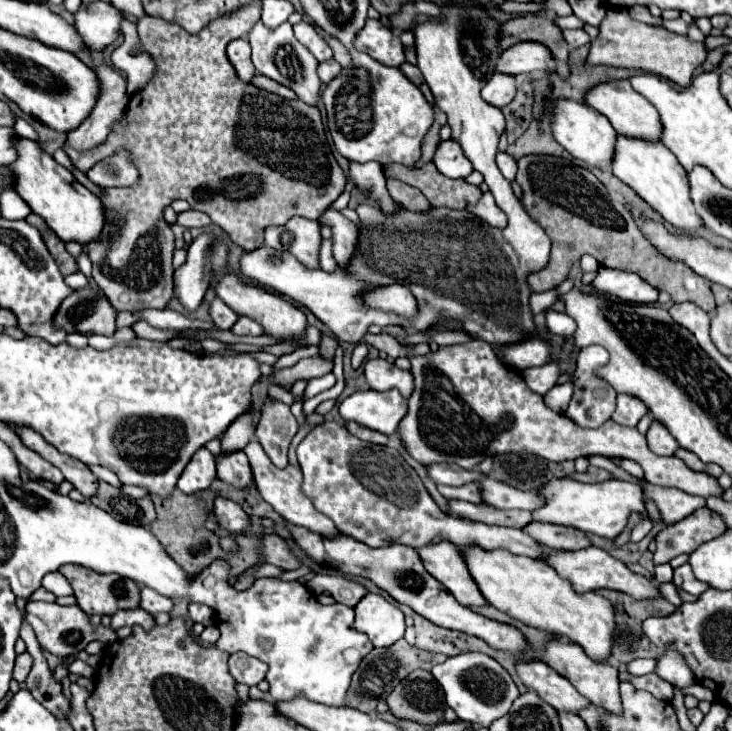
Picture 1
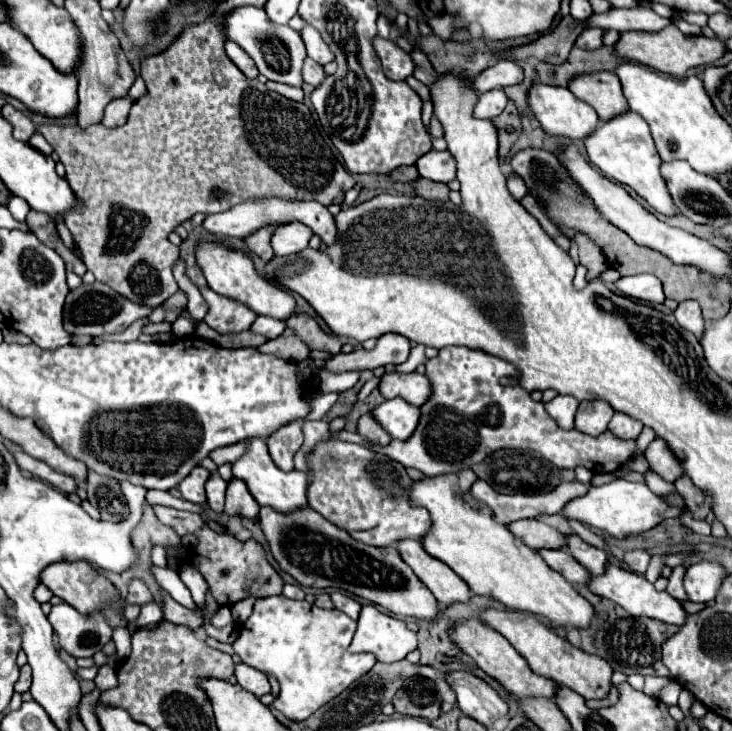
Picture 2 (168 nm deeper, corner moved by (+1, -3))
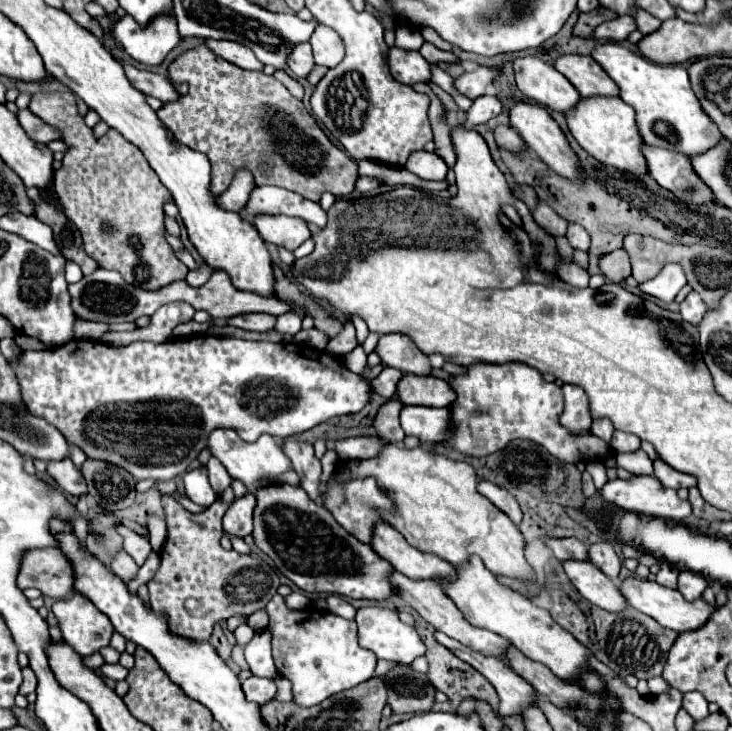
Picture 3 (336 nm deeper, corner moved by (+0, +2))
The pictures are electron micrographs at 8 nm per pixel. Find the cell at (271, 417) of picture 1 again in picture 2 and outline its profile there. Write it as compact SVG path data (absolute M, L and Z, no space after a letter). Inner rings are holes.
M291 422L283 428L279 428L269 440L269 454L273 458L273 462L281 468L281 470L295 470L293 464L293 456L295 452L301 448L303 444L303 432L299 422Z

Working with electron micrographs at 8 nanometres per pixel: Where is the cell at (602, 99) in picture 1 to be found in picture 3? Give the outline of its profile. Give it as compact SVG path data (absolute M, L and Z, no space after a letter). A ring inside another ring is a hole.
M564 55L556 59L554 67L578 89L578 93L588 97L618 97L618 85L606 75L606 71L592 59L582 55Z

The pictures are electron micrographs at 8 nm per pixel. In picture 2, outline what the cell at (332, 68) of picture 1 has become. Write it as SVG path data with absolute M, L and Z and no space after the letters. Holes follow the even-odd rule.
M307 58L303 68L301 68L301 76L303 76L303 82L307 82L311 86L319 86L325 78L325 72L323 72L323 66L319 66L317 62Z

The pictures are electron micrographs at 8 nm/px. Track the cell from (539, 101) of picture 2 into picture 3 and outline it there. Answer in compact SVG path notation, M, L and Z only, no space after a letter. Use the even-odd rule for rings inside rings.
M538 57L516 59L514 73L522 95L540 107L548 107L566 115L582 99L578 91L566 83L566 79L562 79L562 75L552 65L544 63Z

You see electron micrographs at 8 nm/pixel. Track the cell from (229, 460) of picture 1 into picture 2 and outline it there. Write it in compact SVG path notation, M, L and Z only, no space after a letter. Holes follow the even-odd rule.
M233 478L227 486L225 514L227 516L243 516L243 518L255 518L259 514L259 504L249 494L245 482L241 482L237 478Z

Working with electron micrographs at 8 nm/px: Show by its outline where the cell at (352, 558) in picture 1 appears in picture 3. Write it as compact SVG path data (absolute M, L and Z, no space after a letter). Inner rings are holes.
M282 485L258 491L254 509L254 539L256 545L274 561L274 565L292 583L308 593L338 593L352 599L384 601L398 597L390 587L394 567L390 561L376 555L372 545L358 541L342 529L324 507L316 505L304 489Z

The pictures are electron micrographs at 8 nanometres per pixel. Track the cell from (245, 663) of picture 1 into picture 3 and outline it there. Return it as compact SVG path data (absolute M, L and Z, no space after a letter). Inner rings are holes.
M248 677L246 681L242 681L242 689L246 693L248 701L254 701L258 705L264 705L268 701L274 699L276 695L276 685L272 679L262 679L262 677Z

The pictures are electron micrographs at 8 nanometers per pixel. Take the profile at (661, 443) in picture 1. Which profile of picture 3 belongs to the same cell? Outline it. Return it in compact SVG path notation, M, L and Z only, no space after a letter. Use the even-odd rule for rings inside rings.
M660 457L654 461L654 475L658 477L658 481L664 487L670 487L670 489L680 489L680 487L696 485L696 479L692 475L686 475L686 473L680 473L680 471L672 469L668 463L662 463Z

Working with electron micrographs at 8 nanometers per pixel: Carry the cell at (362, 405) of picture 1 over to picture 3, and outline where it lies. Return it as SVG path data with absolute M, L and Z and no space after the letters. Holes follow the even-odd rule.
M402 405L400 425L406 435L418 437L422 443L438 443L450 431L450 415L446 409Z

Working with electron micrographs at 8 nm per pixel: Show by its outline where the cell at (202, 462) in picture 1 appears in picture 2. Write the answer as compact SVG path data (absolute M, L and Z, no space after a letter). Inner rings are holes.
M201 466L193 468L193 472L179 484L179 492L185 500L195 502L195 504L207 504L205 498L205 482L209 478L209 472Z

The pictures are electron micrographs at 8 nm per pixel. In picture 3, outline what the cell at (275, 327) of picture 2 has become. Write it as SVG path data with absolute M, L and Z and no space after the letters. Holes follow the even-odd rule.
M284 313L284 315L278 315L276 317L276 325L274 329L280 331L280 333L298 333L300 331L300 323L302 323L302 317L294 315L294 313Z

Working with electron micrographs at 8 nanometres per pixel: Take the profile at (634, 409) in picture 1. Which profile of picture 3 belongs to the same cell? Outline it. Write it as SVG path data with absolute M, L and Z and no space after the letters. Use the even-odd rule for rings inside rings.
M616 429L614 435L612 435L610 445L612 445L612 449L614 449L616 453L636 451L636 449L640 447L640 439L638 439L636 435L632 435L632 433L624 433L624 431L618 431L618 429Z

